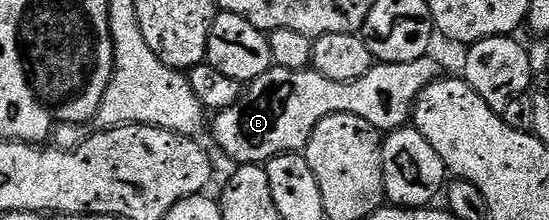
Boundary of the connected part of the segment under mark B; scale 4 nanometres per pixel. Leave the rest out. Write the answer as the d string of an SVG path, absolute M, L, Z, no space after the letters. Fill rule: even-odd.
M427 55L416 59L412 63L396 63L384 65L375 63L364 75L364 79L356 79L352 83L336 83L336 79L324 79L324 75L301 69L280 69L272 67L255 81L249 82L248 88L242 94L242 100L230 109L220 109L213 114L214 141L238 165L262 165L277 157L279 153L297 153L305 150L312 131L316 131L316 123L328 115L347 113L356 115L379 131L393 131L401 129L411 120L414 104L419 95L430 86L433 81L439 80L438 65L433 56Z

